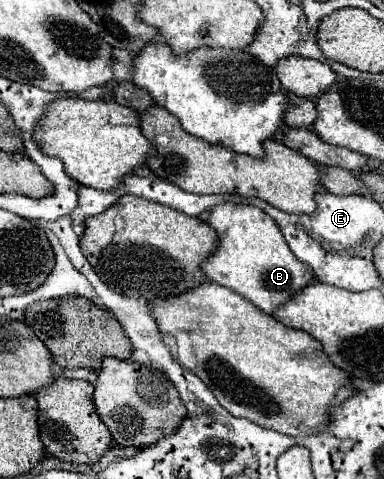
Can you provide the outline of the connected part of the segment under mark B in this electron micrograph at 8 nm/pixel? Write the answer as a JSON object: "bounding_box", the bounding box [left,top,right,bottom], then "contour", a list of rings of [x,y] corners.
{"bounding_box":[204,204,314,314],"contour":[[[220,204],[208,214],[208,224],[218,232],[220,244],[216,252],[204,260],[204,274],[212,282],[246,296],[262,312],[272,314],[314,280],[312,268],[292,254],[278,224],[260,208]]]}

